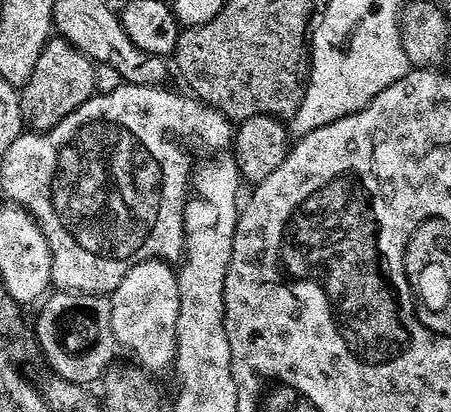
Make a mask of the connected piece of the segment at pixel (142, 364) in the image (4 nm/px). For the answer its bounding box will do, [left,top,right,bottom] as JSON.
[109,261,180,375]

